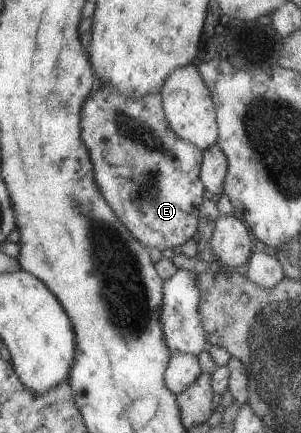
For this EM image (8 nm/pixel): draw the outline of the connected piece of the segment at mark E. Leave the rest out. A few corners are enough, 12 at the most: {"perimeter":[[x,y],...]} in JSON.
{"perimeter":[[99,84],[81,140],[101,196],[147,249],[197,234],[202,150],[158,92]]}

